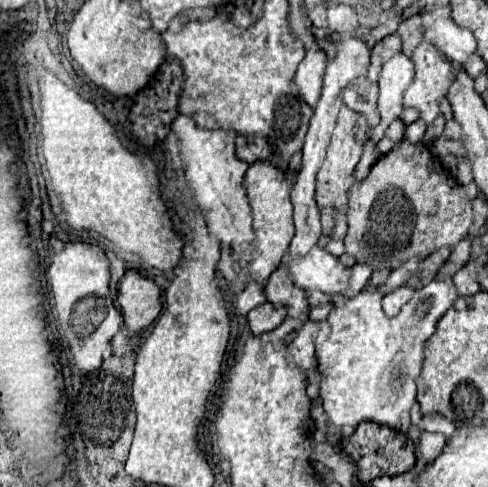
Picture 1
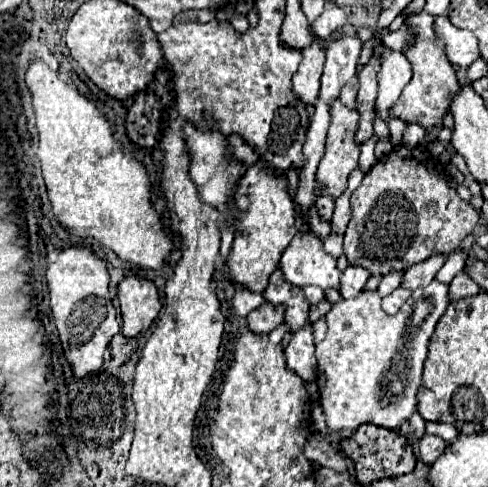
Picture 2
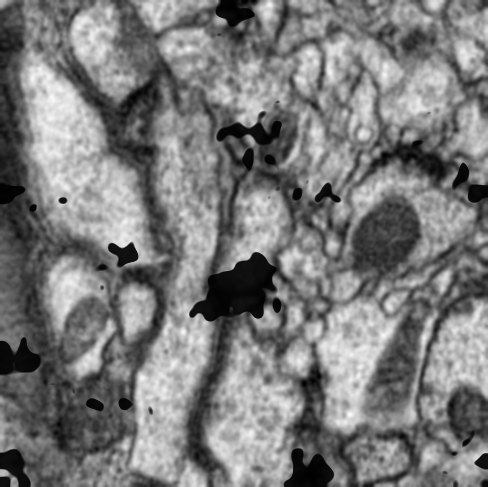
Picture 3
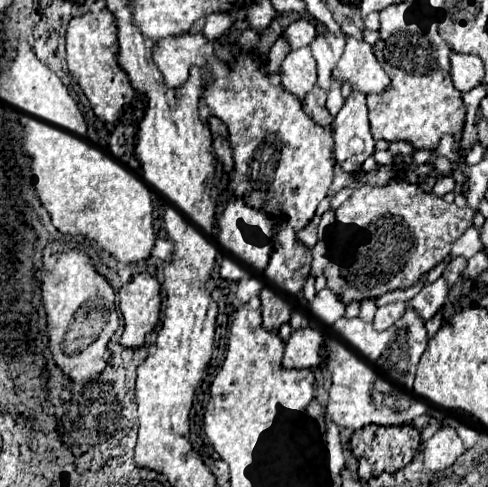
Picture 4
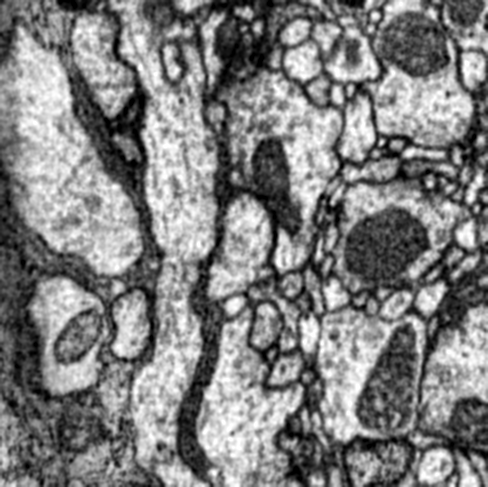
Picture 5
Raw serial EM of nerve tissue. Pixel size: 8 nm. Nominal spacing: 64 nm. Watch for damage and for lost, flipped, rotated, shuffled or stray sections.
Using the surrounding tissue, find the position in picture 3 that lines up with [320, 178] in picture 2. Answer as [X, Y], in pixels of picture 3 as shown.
[320, 178]

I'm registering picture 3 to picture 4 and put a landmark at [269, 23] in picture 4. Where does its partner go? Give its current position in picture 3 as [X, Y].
[272, 18]

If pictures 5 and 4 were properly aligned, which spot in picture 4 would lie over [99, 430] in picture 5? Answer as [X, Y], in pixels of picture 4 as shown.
[102, 425]

